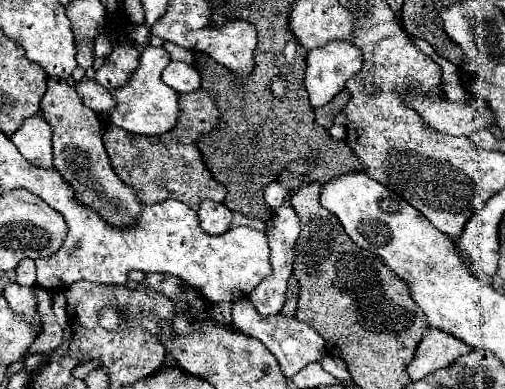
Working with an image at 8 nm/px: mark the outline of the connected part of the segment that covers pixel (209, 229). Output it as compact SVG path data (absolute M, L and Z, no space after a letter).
M204 200L200 202L200 210L198 210L198 220L200 220L200 228L210 234L210 236L220 236L224 232L228 232L230 222L232 222L232 212L212 200Z

